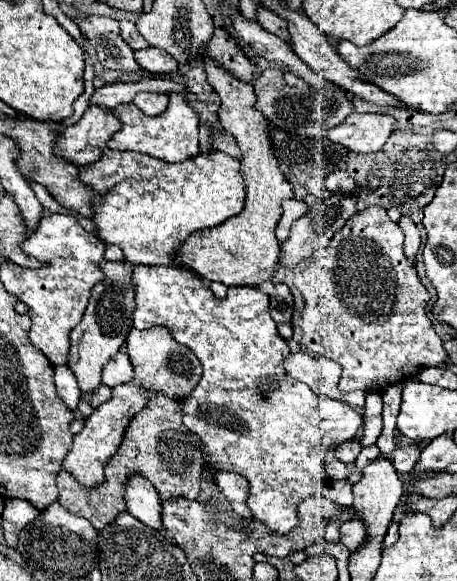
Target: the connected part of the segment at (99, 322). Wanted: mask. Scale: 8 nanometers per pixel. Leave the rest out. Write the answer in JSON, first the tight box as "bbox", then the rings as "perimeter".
{"bbox":[67,260,135,396],"perimeter":[[[127,260],[99,262],[105,278],[97,282],[91,290],[89,306],[83,314],[83,320],[71,330],[71,352],[67,366],[75,372],[83,396],[89,396],[101,384],[101,370],[119,348],[125,344],[127,332],[133,328],[133,310],[135,310],[135,286],[133,286],[133,264]]]}

